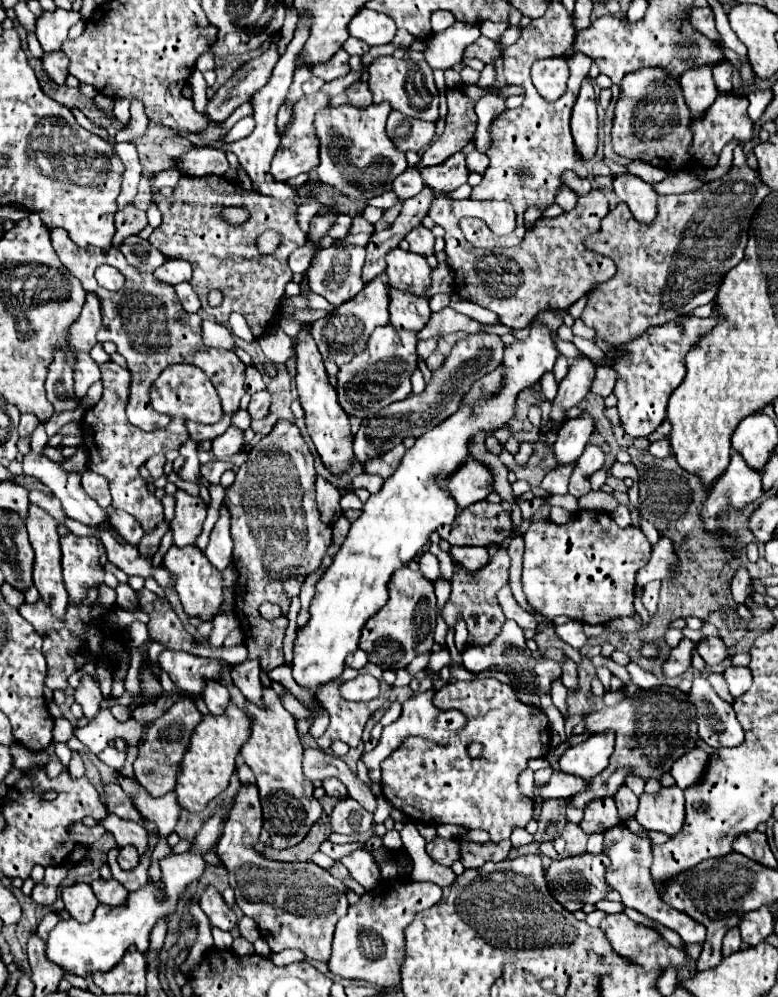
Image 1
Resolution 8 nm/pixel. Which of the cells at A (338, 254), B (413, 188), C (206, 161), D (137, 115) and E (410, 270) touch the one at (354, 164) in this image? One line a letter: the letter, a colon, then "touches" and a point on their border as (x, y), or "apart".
A: apart
B: touches (397, 177)
C: apart
D: apart
E: apart

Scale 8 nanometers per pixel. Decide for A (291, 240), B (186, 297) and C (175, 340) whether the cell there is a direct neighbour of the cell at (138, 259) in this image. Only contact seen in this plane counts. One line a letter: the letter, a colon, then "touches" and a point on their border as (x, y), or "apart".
A: touches (156, 248)
B: apart
C: touches (132, 265)

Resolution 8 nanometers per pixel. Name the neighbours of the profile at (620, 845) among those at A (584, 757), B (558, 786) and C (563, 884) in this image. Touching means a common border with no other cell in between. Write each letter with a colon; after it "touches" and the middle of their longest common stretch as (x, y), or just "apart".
A: apart
B: apart
C: touches (605, 871)

